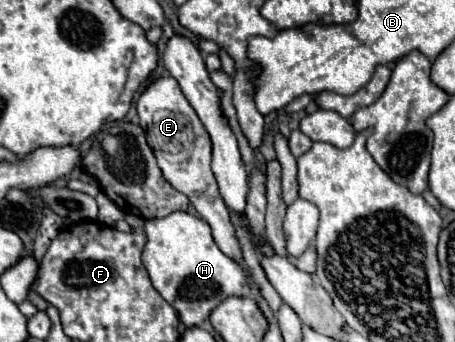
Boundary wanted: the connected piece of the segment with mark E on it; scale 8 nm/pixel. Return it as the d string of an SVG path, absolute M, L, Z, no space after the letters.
M172 76L158 78L140 94L136 108L140 116L140 126L146 132L146 140L158 160L164 178L176 190L186 194L188 200L194 204L196 212L210 224L212 236L220 246L220 250L242 262L242 252L238 248L238 238L234 236L234 226L228 216L228 206L224 204L218 192L218 184L210 168L210 158L212 158L210 136L202 126L200 118L196 116L194 108L184 98L178 82Z

